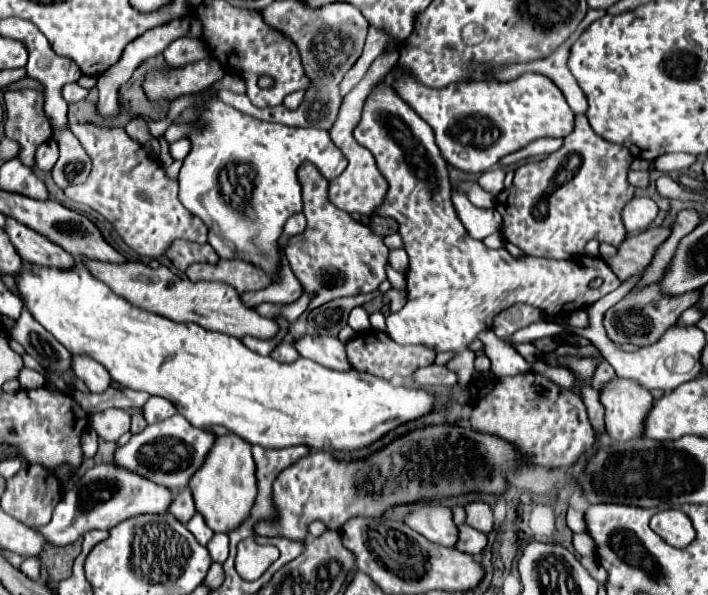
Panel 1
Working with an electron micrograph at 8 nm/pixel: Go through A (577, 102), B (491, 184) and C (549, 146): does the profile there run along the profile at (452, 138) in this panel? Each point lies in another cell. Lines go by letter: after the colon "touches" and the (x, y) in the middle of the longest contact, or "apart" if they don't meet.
A: touches (544, 76)
B: touches (488, 168)
C: touches (534, 140)

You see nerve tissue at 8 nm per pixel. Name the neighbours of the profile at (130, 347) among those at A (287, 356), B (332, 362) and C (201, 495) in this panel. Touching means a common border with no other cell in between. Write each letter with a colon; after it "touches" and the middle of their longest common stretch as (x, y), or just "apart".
A: touches (283, 362)
B: touches (324, 366)
C: touches (242, 438)

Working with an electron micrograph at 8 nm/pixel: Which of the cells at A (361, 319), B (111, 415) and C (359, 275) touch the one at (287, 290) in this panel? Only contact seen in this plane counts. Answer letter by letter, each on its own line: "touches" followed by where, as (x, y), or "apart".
A: apart
B: apart
C: touches (292, 273)

